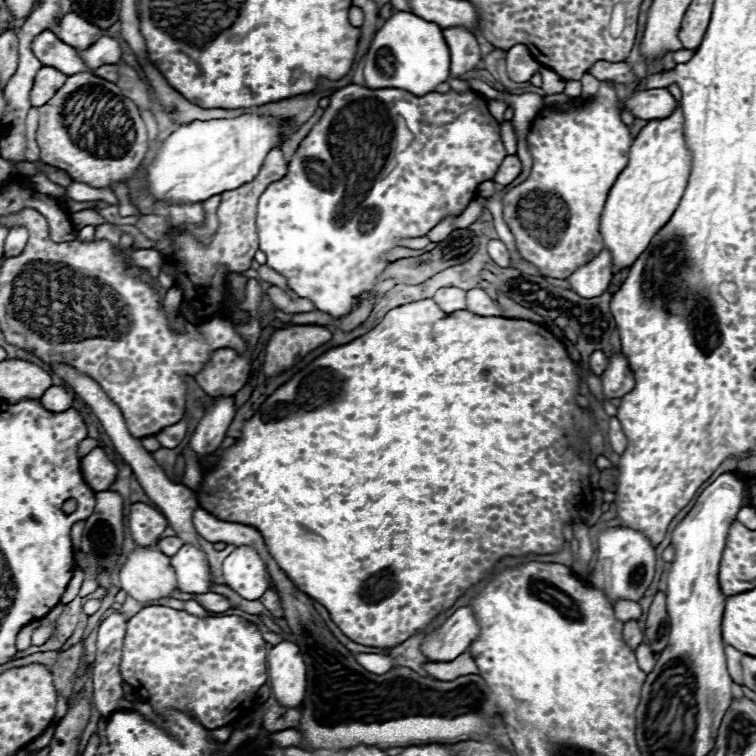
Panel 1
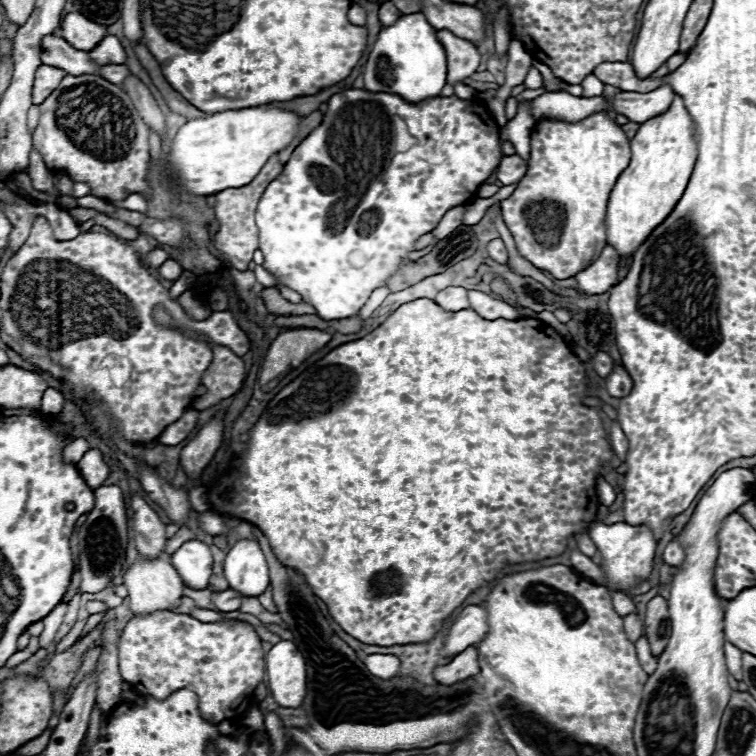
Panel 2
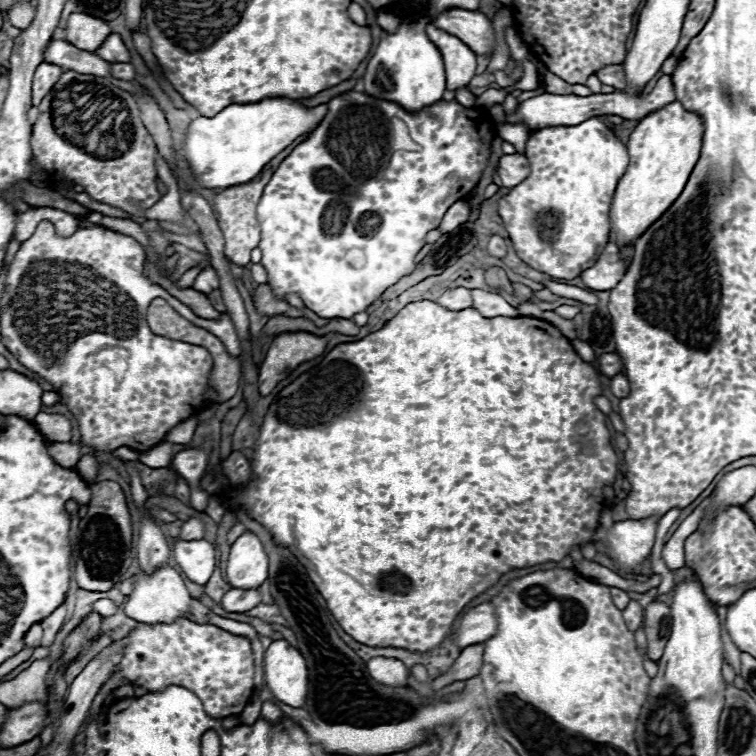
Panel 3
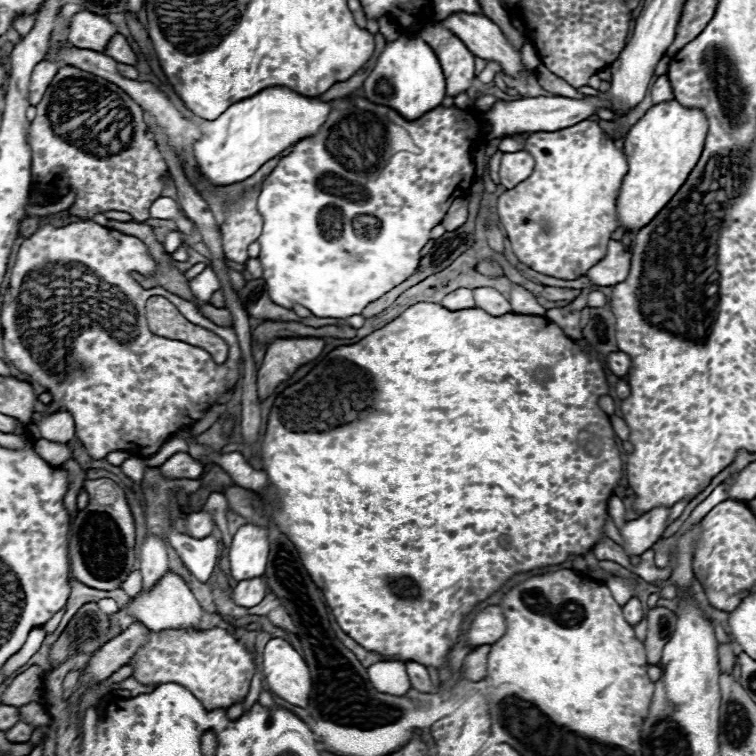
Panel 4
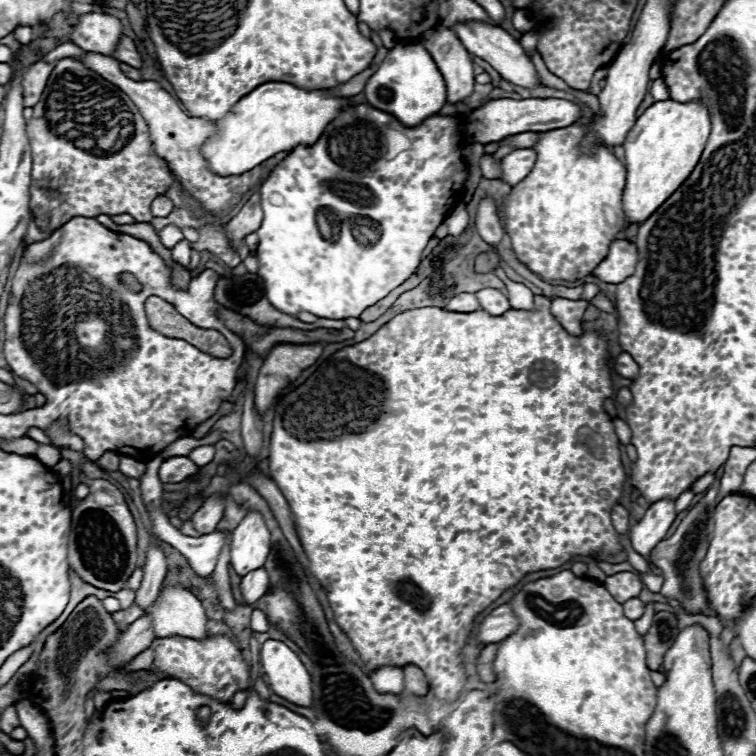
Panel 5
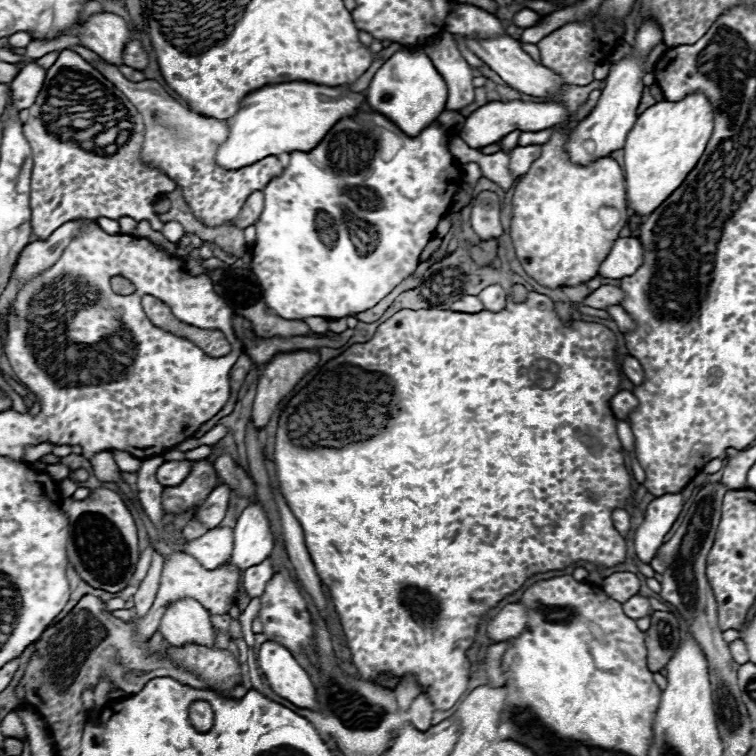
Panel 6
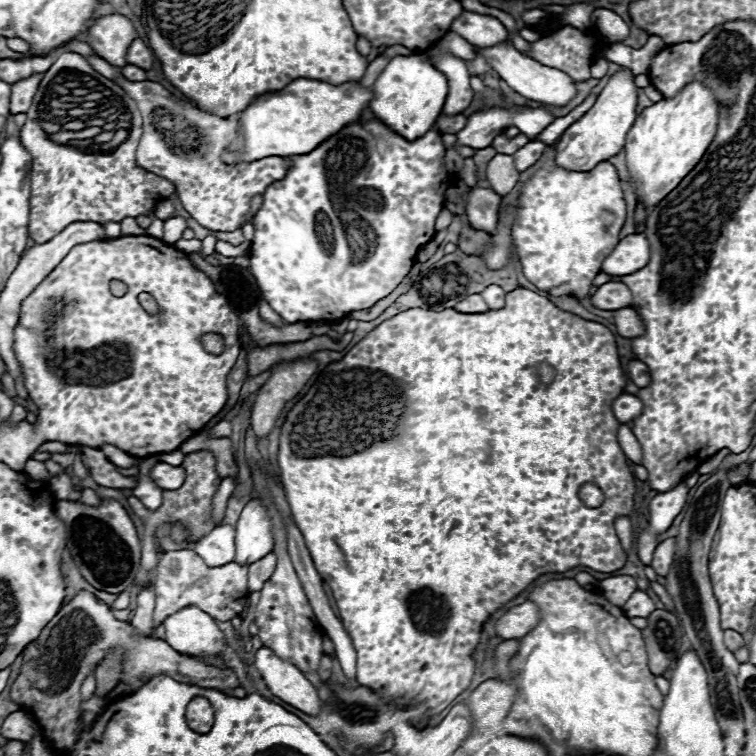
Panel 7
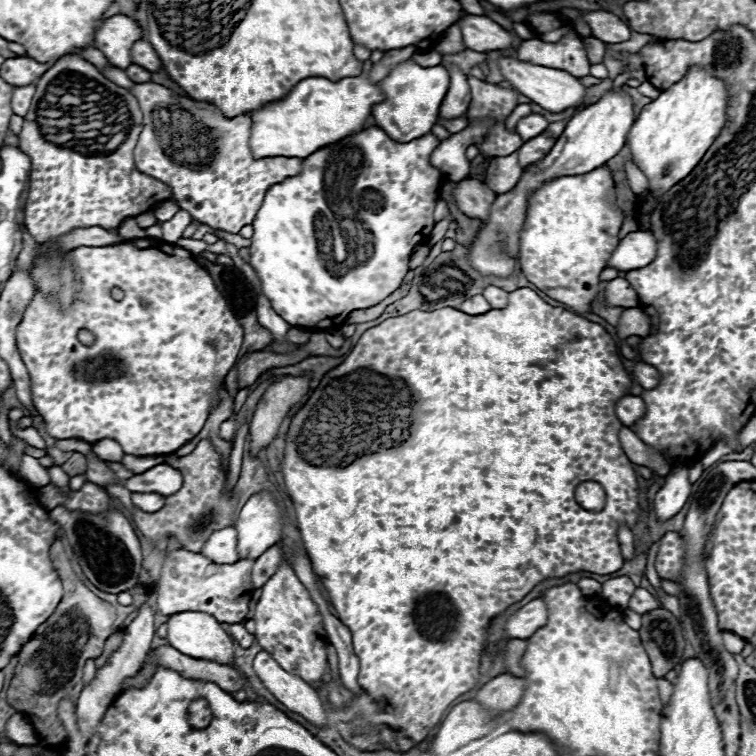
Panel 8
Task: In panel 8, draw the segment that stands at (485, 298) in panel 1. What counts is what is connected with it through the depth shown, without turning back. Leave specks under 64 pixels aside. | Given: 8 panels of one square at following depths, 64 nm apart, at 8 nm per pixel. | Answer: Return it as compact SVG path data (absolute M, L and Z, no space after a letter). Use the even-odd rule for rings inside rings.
M488 286L484 292L482 292L482 296L490 302L490 306L492 308L506 308L506 304L508 304L508 292L504 292L504 290L500 290L500 288L496 288L496 286Z

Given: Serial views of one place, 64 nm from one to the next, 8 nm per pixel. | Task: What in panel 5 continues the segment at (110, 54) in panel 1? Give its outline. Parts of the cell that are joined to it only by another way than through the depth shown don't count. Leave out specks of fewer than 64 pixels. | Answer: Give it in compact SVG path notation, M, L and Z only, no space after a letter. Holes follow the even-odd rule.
M122 36L122 40L120 40L114 56L116 56L118 62L124 62L124 64L128 64L128 66L134 66L134 68L140 68L140 66L142 66L140 52L136 50L134 40L130 40L128 36Z

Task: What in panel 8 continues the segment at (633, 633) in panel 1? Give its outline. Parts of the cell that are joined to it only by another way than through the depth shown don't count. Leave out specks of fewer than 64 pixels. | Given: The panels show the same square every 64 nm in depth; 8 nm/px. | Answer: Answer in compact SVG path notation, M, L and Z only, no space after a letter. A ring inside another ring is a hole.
M636 588L634 596L632 596L630 604L628 604L628 608L634 610L634 612L638 612L638 614L646 614L646 612L658 608L658 606L660 606L660 602L656 600L656 596L650 594L650 592L644 590L644 588Z

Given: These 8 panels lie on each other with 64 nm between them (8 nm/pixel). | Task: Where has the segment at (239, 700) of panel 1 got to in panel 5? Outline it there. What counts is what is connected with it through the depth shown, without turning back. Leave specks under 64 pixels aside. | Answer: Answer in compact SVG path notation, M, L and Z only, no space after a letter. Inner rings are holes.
M208 636L206 640L156 638L156 656L150 670L176 678L188 684L192 690L208 694L220 702L230 702L234 692L246 690L250 678L250 668L242 660L240 648L236 648L226 636Z

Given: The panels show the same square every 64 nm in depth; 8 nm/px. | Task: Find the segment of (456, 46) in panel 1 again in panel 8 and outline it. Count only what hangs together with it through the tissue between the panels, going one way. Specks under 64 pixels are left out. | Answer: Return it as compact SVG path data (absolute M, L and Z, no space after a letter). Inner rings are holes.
M446 66L450 70L450 88L440 104L440 118L452 120L466 114L470 106L470 88L466 82L466 74L460 72L456 66Z

